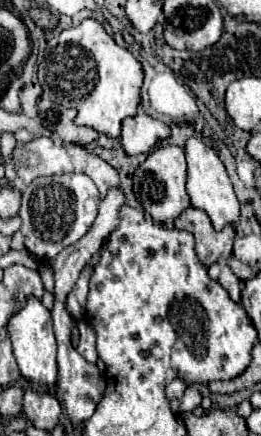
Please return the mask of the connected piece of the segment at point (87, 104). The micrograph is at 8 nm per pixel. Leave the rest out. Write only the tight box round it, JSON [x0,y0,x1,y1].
[38,18,144,138]

